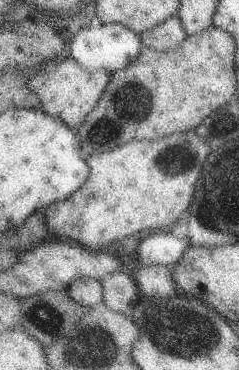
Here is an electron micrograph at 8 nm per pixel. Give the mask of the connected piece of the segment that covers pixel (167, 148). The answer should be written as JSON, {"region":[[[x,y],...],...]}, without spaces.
{"region":[[[188,131],[156,142],[136,139],[108,154],[94,153],[87,159],[92,170],[88,186],[81,188],[69,199],[46,208],[49,230],[55,238],[67,239],[93,250],[106,250],[111,244],[122,242],[124,238],[140,234],[144,230],[174,226],[186,210],[189,212],[196,184],[199,184],[200,177],[203,176],[204,162],[212,151],[211,143],[206,142],[196,131]]]}

